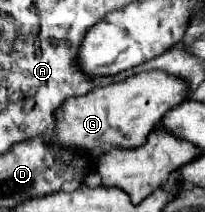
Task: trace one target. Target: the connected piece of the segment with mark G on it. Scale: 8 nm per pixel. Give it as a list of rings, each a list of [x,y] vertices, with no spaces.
[[[153,69],[135,73],[125,81],[95,87],[87,95],[67,99],[57,113],[57,125],[49,133],[49,139],[57,145],[81,149],[131,149],[143,145],[145,137],[153,131],[153,125],[157,125],[169,109],[187,101],[187,91],[187,81],[177,75],[169,75],[167,71]]]

